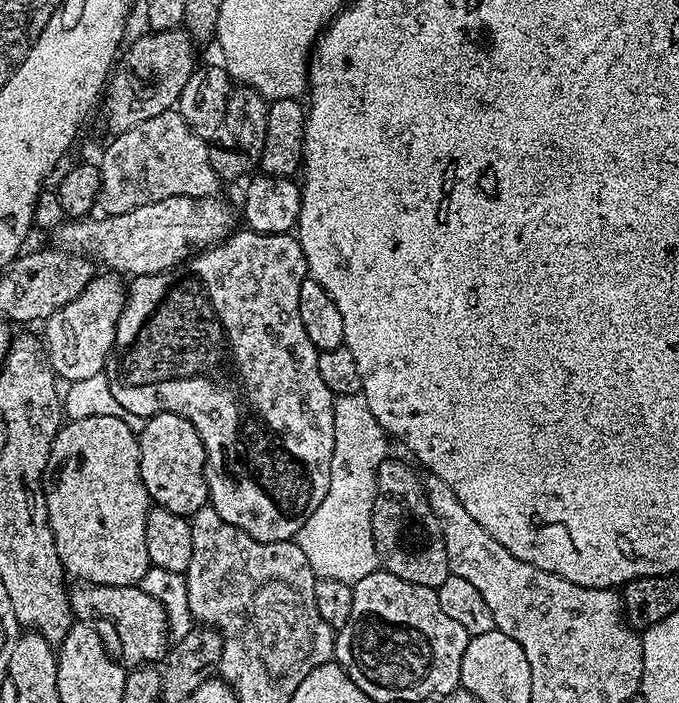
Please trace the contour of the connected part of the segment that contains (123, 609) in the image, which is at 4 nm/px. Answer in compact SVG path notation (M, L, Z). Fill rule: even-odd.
M80 582L71 589L70 595L73 617L84 618L87 617L84 616L87 612L93 612L94 615L105 616L110 623L116 624L116 636L120 639L121 653L119 652L119 655L129 665L152 666L167 657L170 651L168 615L157 600L150 598L150 594L146 594L144 588L134 584L102 586L101 584L91 585Z

